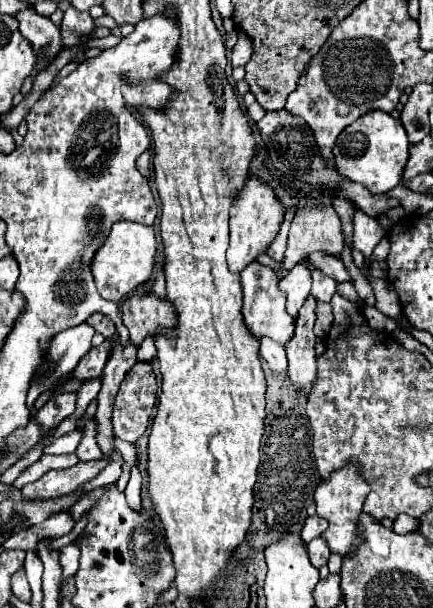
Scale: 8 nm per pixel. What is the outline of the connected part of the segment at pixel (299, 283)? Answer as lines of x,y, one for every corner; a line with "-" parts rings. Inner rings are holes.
296,264
290,270
290,276
288,278
282,278
280,290
286,292
286,298
288,298
286,308
292,314
292,318
298,316
298,310
304,304
306,294
310,294
310,284
312,284
310,270
304,264

